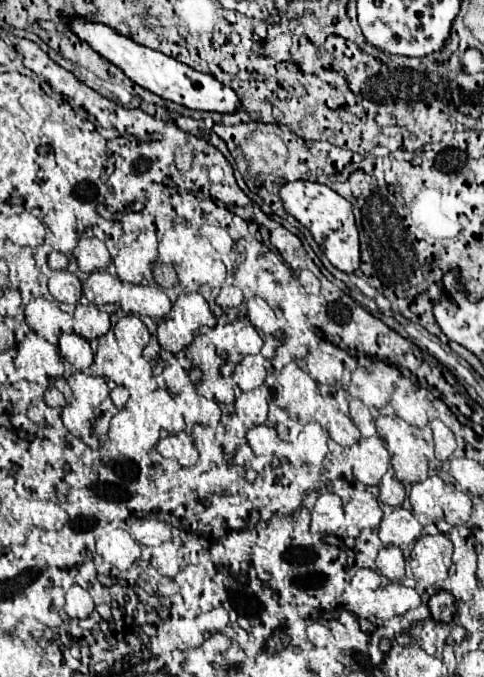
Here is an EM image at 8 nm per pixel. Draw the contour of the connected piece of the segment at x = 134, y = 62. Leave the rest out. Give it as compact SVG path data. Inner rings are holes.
M60 16L62 22L80 38L84 40L92 50L96 50L102 58L110 60L114 66L118 66L132 82L136 82L138 86L166 98L172 100L176 104L182 104L186 108L192 110L206 110L206 112L236 112L240 108L238 96L234 94L232 88L226 88L224 84L220 84L214 76L204 74L204 72L196 72L194 68L158 52L152 48L146 48L138 42L134 42L128 36L118 34L116 30L112 30L106 24L100 22L88 22L84 16Z

